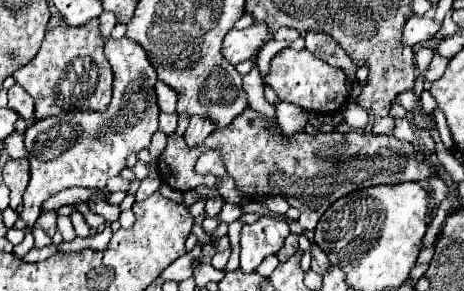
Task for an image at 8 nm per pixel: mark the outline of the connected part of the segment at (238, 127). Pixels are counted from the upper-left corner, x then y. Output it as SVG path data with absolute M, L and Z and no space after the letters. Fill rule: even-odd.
M246 108L234 124L226 128L216 128L200 146L190 148L184 136L170 134L168 144L158 160L160 180L174 190L186 192L194 190L198 184L204 184L194 166L196 160L210 148L220 150L222 162L228 176L236 180L236 186L258 200L262 196L284 196L290 206L298 208L302 214L302 228L314 230L320 216L334 204L338 198L380 184L402 184L402 182L422 182L438 174L438 168L428 160L418 160L416 150L410 142L398 140L394 136L376 136L376 134L318 134L308 136L298 132L290 140L282 142L282 132L272 132L270 124L262 116Z

